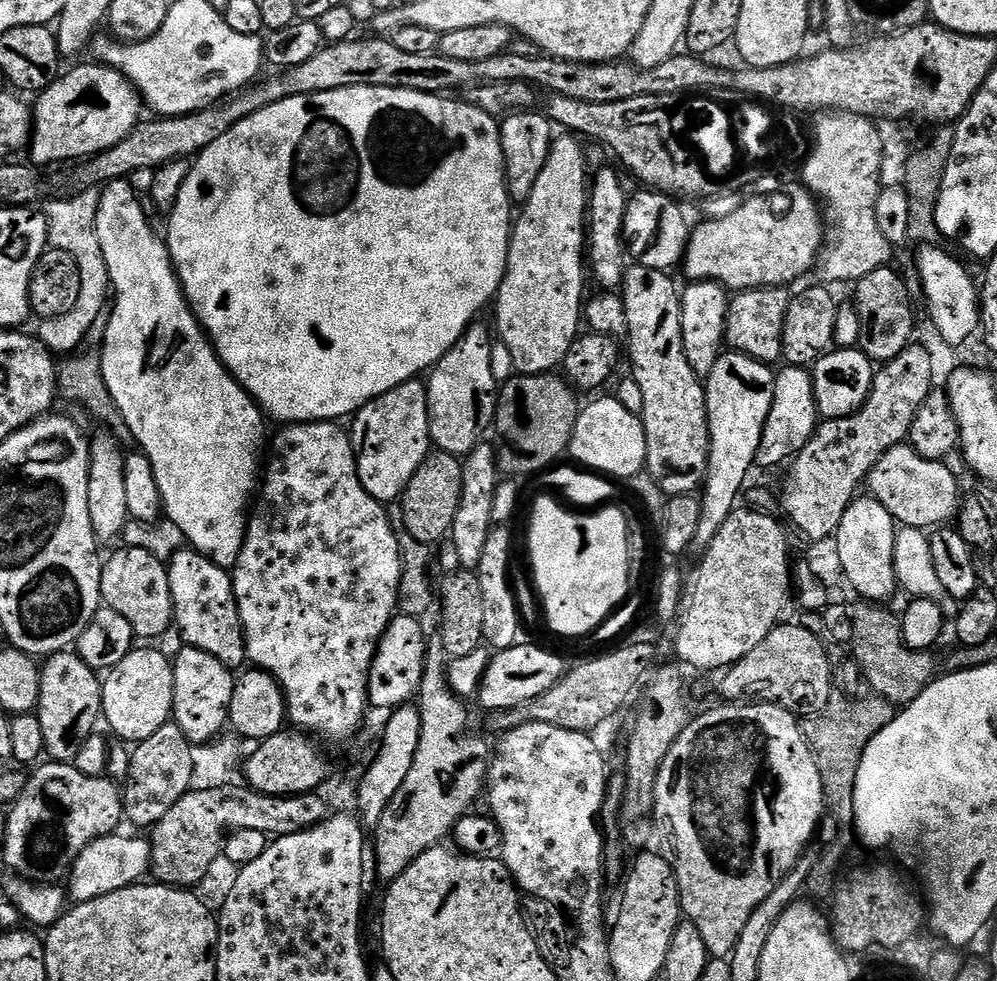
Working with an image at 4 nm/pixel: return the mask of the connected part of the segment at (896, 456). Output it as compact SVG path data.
M907 443L891 448L874 466L866 481L870 495L896 519L897 525L925 530L944 526L957 515L962 493L947 463L922 458Z

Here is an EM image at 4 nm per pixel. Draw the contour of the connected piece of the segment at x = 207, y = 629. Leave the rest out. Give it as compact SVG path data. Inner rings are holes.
M195 550L174 553L167 569L174 628L183 643L218 658L218 662L230 670L243 669L246 664L244 631L240 628L229 569L218 567L214 561Z

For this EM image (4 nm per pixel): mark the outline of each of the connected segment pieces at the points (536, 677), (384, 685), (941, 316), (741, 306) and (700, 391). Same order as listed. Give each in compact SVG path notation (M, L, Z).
M517 642L510 648L501 648L489 659L484 677L478 689L478 701L487 711L506 710L516 707L522 702L531 702L540 695L546 694L559 680L565 676L566 665L560 656L539 648L536 644Z
M395 615L376 647L376 656L368 670L368 703L374 709L391 710L407 704L419 693L424 664L424 632L414 616Z
M924 246L916 256L914 271L920 276L920 287L922 289L922 300L928 303L928 316L936 327L936 332L948 344L964 344L972 335L977 335L980 323L980 297L978 295L977 281L964 281L964 268L956 264L956 260L948 252L943 252L940 246Z
M787 287L751 288L745 292L735 293L728 302L726 326L724 327L725 345L731 351L746 354L763 364L779 365L784 355L782 330L786 326L789 299L790 292Z
M633 263L631 267L624 273L624 282L622 285L622 295L624 297L624 306L626 308L626 326L628 334L626 337L626 360L632 363L631 379L638 382L638 386L642 390L642 402L644 403L644 411L642 419L644 421L644 433L646 434L646 454L648 455L648 463L646 470L654 478L654 482L658 482L658 486L667 496L686 496L695 493L697 489L703 485L704 478L708 474L708 403L706 402L706 394L704 393L705 385L702 383L701 377L697 376L696 371L690 366L690 362L686 362L686 350L682 346L682 306L680 305L681 289L676 288L676 284L671 280L668 272L659 272L653 268L643 268L641 264Z

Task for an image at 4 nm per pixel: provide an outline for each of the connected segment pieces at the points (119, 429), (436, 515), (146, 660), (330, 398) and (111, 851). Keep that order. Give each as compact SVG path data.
M104 305L97 320L90 322L90 330L86 330L86 338L82 338L82 342L77 348L73 352L67 353L59 361L56 387L61 397L65 396L66 399L73 400L74 403L81 404L84 408L89 408L92 411L93 418L102 423L100 425L118 441L121 449L133 452L139 449L139 444L137 439L134 438L130 426L126 425L126 420L123 418L121 411L118 410L102 374L102 350L104 349L106 327L109 325L111 317L111 305Z
M439 450L429 451L427 458L414 470L414 478L404 488L404 495L398 501L398 514L404 520L404 529L410 538L436 546L451 533L454 516L462 498L463 463L461 457Z
M140 646L118 666L103 677L103 719L117 732L124 742L139 742L150 738L162 725L172 720L172 703L174 702L173 661L163 657L155 647Z
M350 86L350 87L349 87L349 88L343 88L343 89L342 89L342 90L326 90L326 91L325 91L325 92L319 92L319 93L318 93L318 94L302 94L302 95L301 95L301 96L295 96L295 97L294 97L294 98L286 98L286 99L285 99L285 100L283 100L283 101L282 101L282 102L274 102L274 106L266 106L266 110L258 110L258 114L250 114L250 118L246 118L246 119L245 119L245 120L243 120L243 121L242 121L242 122L238 122L238 126L234 126L234 127L233 127L233 128L231 128L231 129L230 129L230 130L226 130L226 134L222 134L222 138L218 138L218 142L210 142L210 146L206 146L206 150L202 150L202 151L201 151L201 152L200 152L200 154L199 154L199 156L197 156L197 157L195 157L195 160L194 160L194 163L193 163L193 164L192 164L192 165L191 165L191 167L189 167L189 170L188 170L188 177L187 177L187 178L186 178L186 182L185 182L185 183L184 183L184 185L183 185L183 186L182 186L182 190L181 190L181 191L180 191L180 193L179 193L179 194L178 194L178 202L177 202L177 203L176 203L176 207L175 207L175 208L173 208L173 209L172 209L172 211L171 211L171 213L170 213L170 215L169 215L169 216L168 216L168 217L167 217L167 220L168 220L168 219L169 219L169 220L168 220L168 236L167 236L167 235L166 235L166 243L167 243L167 245L168 245L168 257L169 257L169 258L170 258L170 259L172 259L172 266L173 266L173 268L175 268L175 269L176 269L176 276L177 276L177 277L178 277L178 279L180 279L180 289L182 289L182 291L184 291L184 297L186 297L186 298L187 298L187 300L188 300L188 305L189 305L189 306L190 306L190 307L192 307L192 312L193 312L193 314L195 314L195 315L196 315L196 319L197 319L197 320L199 320L199 322L200 322L200 326L201 326L201 328L203 328L203 330L204 330L204 333L205 333L205 334L207 334L207 335L208 335L208 339L209 339L209 340L211 340L211 342L212 342L212 349L214 349L214 350L215 350L215 351L216 351L216 353L217 353L217 354L218 354L218 358L219 358L219 359L220 359L220 360L221 360L221 361L222 361L222 363L223 363L223 364L224 364L224 365L225 365L225 366L226 366L226 370L227 370L227 371L228 371L228 372L229 372L229 373L230 373L230 375L231 375L231 376L232 376L232 377L234 377L234 378L235 378L235 380L236 380L236 381L238 381L238 383L240 383L240 384L241 384L241 385L242 385L242 386L243 386L243 388L244 388L244 389L245 389L245 390L246 390L246 391L247 391L247 392L248 392L248 395L249 395L249 396L251 396L251 398L252 398L252 400L253 400L253 401L254 401L254 402L255 402L255 403L256 403L256 405L257 405L257 406L258 406L258 407L260 407L260 410L261 410L261 412L263 412L263 413L264 413L264 415L265 415L265 417L267 417L267 419L268 419L268 420L269 420L269 421L272 421L272 420L281 420L281 421L280 421L280 422L279 422L279 423L280 423L280 424L281 424L281 425L284 425L284 426L287 426L287 425L289 425L289 424L309 424L309 422L310 422L310 421L312 421L312 420L331 420L331 421L333 421L333 422L340 422L340 421L343 421L343 419L342 419L342 418L343 418L343 416L348 416L348 415L349 415L349 416L348 416L348 417L351 417L351 416L352 416L352 415L353 415L353 414L355 414L355 413L357 413L357 412L359 412L359 411L360 411L360 408L361 408L361 407L362 407L362 406L366 406L366 405L367 405L367 404L369 404L369 403L370 403L370 401L371 401L371 400L373 400L373 399L374 399L374 398L378 398L378 397L379 397L379 396L381 396L381 395L382 395L382 394L386 394L386 393L387 393L387 392L389 392L389 391L390 391L390 390L394 390L394 389L395 389L395 388L397 388L397 387L398 387L398 386L402 386L402 385L403 385L403 384L404 384L404 383L406 383L406 382L407 382L407 381L408 381L408 380L415 380L415 379L417 379L417 378L420 378L420 377L423 377L423 376L424 376L424 375L425 375L425 373L427 373L427 372L428 372L428 371L429 371L429 370L431 370L431 369L433 369L433 368L435 368L435 367L436 367L436 363L438 363L438 361L439 361L439 360L440 360L440 359L442 359L442 358L443 358L443 357L444 357L444 355L446 355L446 354L447 354L447 352L449 352L449 351L450 351L450 350L451 350L451 349L452 349L452 347L453 347L453 346L455 346L455 345L456 345L456 344L457 344L457 343L458 343L458 342L459 342L459 340L460 340L460 339L461 339L461 338L462 338L462 334L463 334L463 333L464 333L464 332L465 332L465 331L466 331L466 330L467 330L467 329L468 329L468 326L469 326L469 324L471 324L471 323L473 323L473 321L475 321L475 320L476 320L476 319L477 319L477 317L479 317L479 316L476 316L476 315L478 315L478 314L479 314L479 312L480 312L480 311L482 311L482 310L483 310L483 308L484 308L484 307L486 307L486 306L487 306L487 304L488 304L488 307L489 307L489 305L491 305L491 304L492 304L492 303L493 303L493 300L494 300L494 297L495 297L495 295L496 295L496 293L497 293L497 292L499 292L499 291L500 291L500 284L501 284L501 283L502 283L502 281L504 281L504 275L505 275L505 274L506 274L506 270L507 270L507 269L508 269L508 241L509 241L509 240L511 240L511 238L512 238L512 225L513 225L513 223L514 223L514 208L513 208L513 212L512 212L512 207L514 207L514 204L513 204L513 201L512 201L512 200L511 200L511 199L510 199L510 197L509 197L509 195L508 195L508 181L507 181L507 180L505 180L505 178L504 178L504 155L503 155L503 154L502 154L502 142L501 142L501 141L500 141L500 125L499 125L499 123L498 123L498 120L497 120L497 117L495 117L495 116L491 116L491 115L490 115L490 114L486 114L486 113L485 113L485 112L483 112L483 111L482 111L482 110L481 110L481 108L477 108L477 107L476 107L476 105L474 105L474 104L470 104L470 103L467 103L467 102L465 102L465 101L464 101L464 100L463 100L463 99L460 99L460 100L461 100L461 101L460 101L460 100L452 100L452 99L456 99L456 98L449 98L449 97L448 97L448 96L447 96L447 95L444 95L444 94L433 94L433 93L430 93L430 92L419 92L419 91L418 91L418 90L406 90L406 89L405 89L405 88L383 88L383 87L382 87L382 86Z
M113 834L98 838L90 842L90 846L86 846L86 850L82 850L82 854L76 857L66 881L67 895L73 901L93 900L100 896L100 888L108 888L111 892L122 890L132 884L141 883L149 875L152 863L149 841L139 840L136 836L120 835Z

